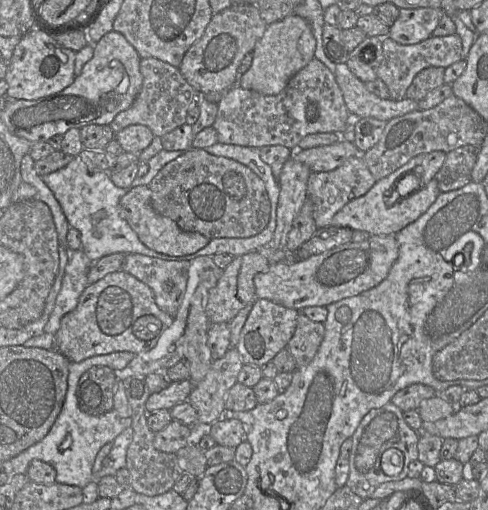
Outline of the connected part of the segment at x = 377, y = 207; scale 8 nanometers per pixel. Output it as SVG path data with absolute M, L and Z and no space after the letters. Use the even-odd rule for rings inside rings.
M420 154L413 157L406 164L404 164L403 166L395 170L390 175L376 181L374 186L365 195L349 201L341 210L339 210L336 213L336 215L333 217L331 221L331 225L336 226L336 227L347 227L347 228L350 228L351 230L366 231L371 235L395 235L404 227L416 221L421 215L423 215L429 209L429 207L435 202L438 195L441 193L441 191L439 190L436 178L433 178L425 186L423 185L423 189L421 191L416 191L415 193L413 193L415 190L412 190L405 194L401 194L401 193L397 193L396 191L392 191L391 188L394 183L398 182L401 178L408 175L407 174L408 171L413 170L415 167L422 164L425 156L426 154ZM406 194L407 195L410 194L410 196L407 199L401 200L400 202L393 204L395 201L394 199L397 195L398 197L402 196L402 198L404 198L406 197Z

